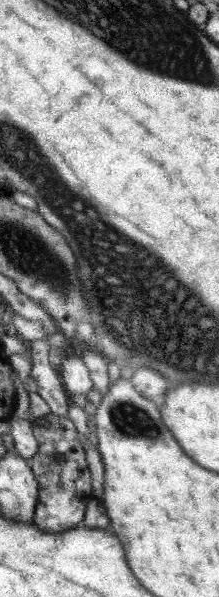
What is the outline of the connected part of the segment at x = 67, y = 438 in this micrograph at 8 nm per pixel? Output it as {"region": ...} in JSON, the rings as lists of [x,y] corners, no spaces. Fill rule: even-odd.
{"region":[[[54,412],[34,420],[33,433],[38,441],[38,450],[28,461],[38,482],[38,504],[31,522],[45,532],[72,530],[82,522],[84,510],[89,500],[94,498],[85,447],[74,423],[67,416],[62,418]]]}

